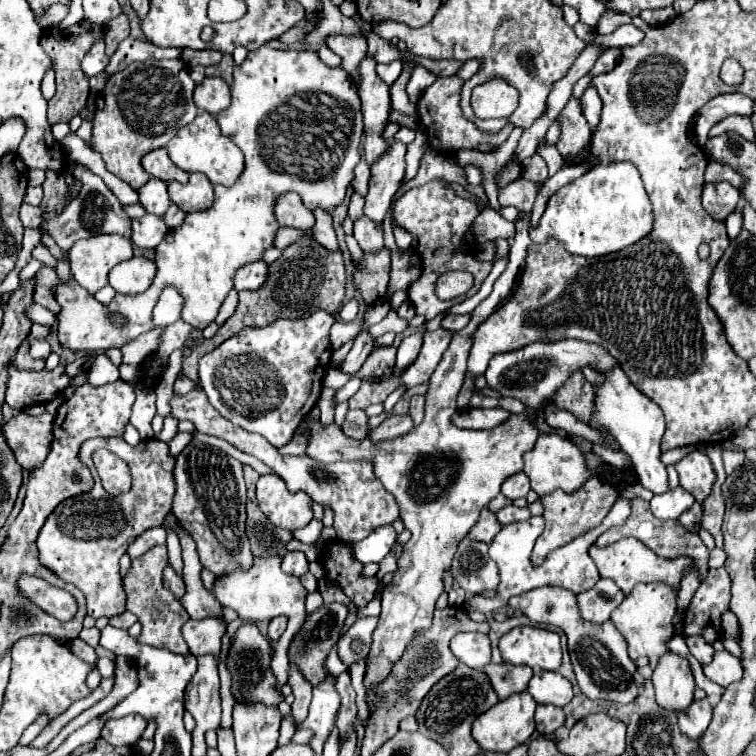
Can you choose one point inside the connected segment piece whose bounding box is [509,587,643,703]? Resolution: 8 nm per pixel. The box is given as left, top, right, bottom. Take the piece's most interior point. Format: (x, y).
(598, 651)

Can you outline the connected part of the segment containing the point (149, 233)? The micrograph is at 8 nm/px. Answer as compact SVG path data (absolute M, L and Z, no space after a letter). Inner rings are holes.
M145 215L139 219L131 219L131 223L133 223L131 241L137 247L155 249L165 239L165 233L169 231L167 225L163 223L163 217L157 217L157 215Z

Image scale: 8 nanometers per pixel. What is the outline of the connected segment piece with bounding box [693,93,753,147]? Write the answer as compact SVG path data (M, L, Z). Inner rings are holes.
M743 93L717 95L713 101L708 101L701 107L695 127L693 127L693 139L703 147L709 138L711 127L729 115L751 117L753 115L753 101Z

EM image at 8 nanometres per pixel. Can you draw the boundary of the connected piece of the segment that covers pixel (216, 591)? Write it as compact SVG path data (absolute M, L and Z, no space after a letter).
M271 555L271 557L253 557L253 565L249 569L237 569L229 575L221 575L215 579L213 585L213 595L223 607L231 607L237 611L239 619L253 619L253 621L263 621L263 619L273 619L277 615L287 617L287 629L285 638L279 638L274 644L274 653L271 662L272 671L277 679L276 688L281 691L288 681L289 659L287 650L289 641L293 641L293 635L301 629L301 623L305 621L305 587L301 581L293 575L285 575L281 571L281 555Z

